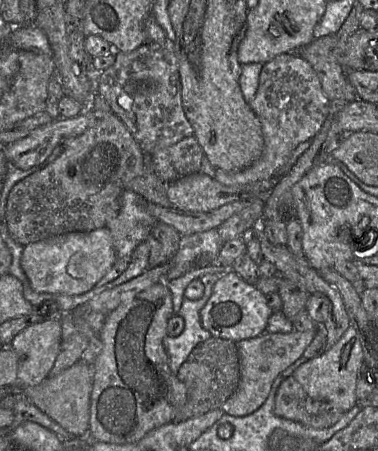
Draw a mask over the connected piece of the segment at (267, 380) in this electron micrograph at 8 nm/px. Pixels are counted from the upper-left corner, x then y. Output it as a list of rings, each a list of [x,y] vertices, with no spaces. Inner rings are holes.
[[[316,330],[289,333],[268,333],[236,343],[239,355],[240,379],[234,393],[220,408],[232,416],[246,416],[259,409],[265,402],[274,379],[302,355],[311,343]]]

